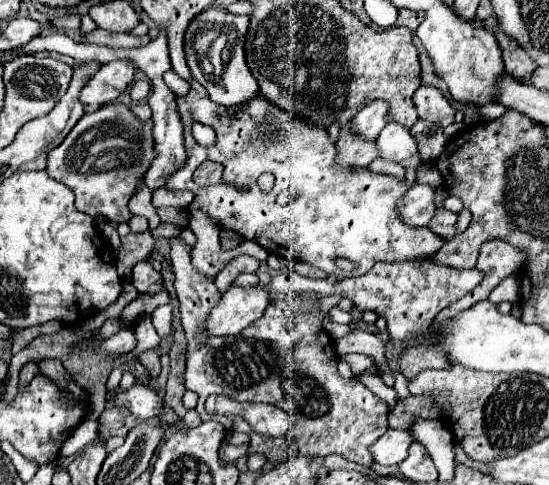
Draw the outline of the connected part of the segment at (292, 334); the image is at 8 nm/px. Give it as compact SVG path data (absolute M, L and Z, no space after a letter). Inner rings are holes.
M286 297L286 299L278 299L278 301L270 303L270 305L266 307L264 315L262 315L256 323L252 323L250 327L246 327L242 333L232 335L232 337L212 337L212 341L206 341L204 349L192 349L192 353L188 355L188 361L186 361L184 385L186 385L186 389L198 393L196 411L198 411L200 419L202 419L202 421L214 419L214 421L220 421L226 431L246 433L246 435L250 437L250 453L264 453L264 455L268 457L268 461L276 461L276 463L282 463L282 461L292 459L292 457L298 457L298 455L312 455L312 457L316 457L316 455L320 455L320 457L340 455L340 457L344 457L344 459L348 459L348 461L354 461L354 463L358 463L358 465L368 467L368 465L372 463L372 455L368 453L368 445L372 445L372 441L376 441L378 437L382 437L382 435L386 433L386 429L388 429L388 423L386 423L388 405L386 405L386 401L382 401L378 395L374 395L368 387L364 387L358 379L350 379L350 381L348 381L348 379L344 379L344 377L338 373L338 369L336 369L338 353L336 353L336 349L334 349L332 339L330 339L328 333L322 329L322 317L320 317L318 311L316 311L318 303L320 303L320 299L314 299L314 297ZM212 393L224 393L226 397L230 397L230 399L234 399L234 401L264 401L264 403L268 403L268 405L274 405L274 407L284 409L294 423L292 423L292 427L290 427L290 431L288 431L286 437L264 437L264 435L260 435L260 433L252 433L250 425L248 425L242 417L234 417L234 415L224 415L224 417L214 415L214 417L208 417L208 413L206 413L206 409L204 409L204 401L206 401L206 397L212 395Z

